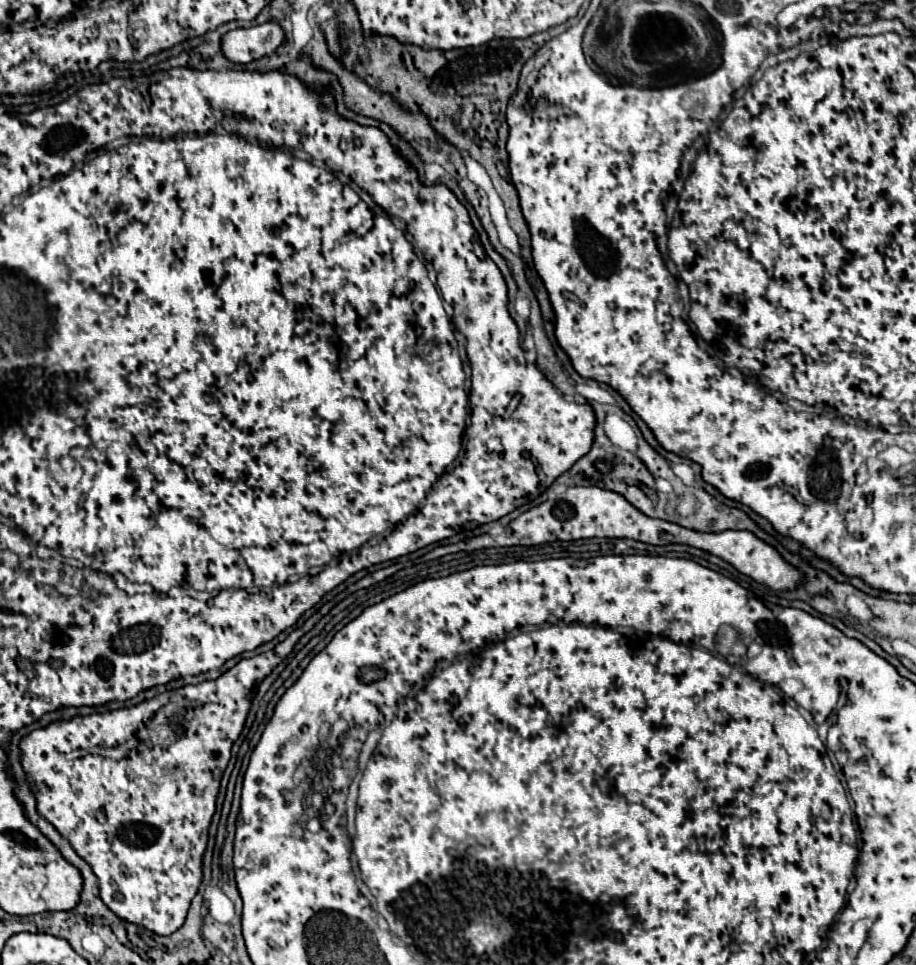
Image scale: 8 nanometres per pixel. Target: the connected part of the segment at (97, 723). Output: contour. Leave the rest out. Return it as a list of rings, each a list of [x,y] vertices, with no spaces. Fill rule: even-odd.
[[[370,574],[366,575],[325,603],[274,650],[240,660],[234,668],[230,668],[216,680],[206,680],[194,686],[182,686],[180,694],[194,704],[190,704],[182,712],[180,722],[172,724],[172,732],[176,734],[176,740],[164,748],[162,746],[146,748],[140,742],[136,750],[130,750],[122,760],[112,760],[112,758],[88,752],[88,748],[94,748],[94,746],[110,748],[110,746],[124,744],[128,738],[132,738],[134,732],[144,728],[150,716],[154,716],[154,712],[158,710],[154,706],[156,700],[154,702],[146,700],[138,706],[120,708],[104,714],[88,714],[88,716],[74,716],[70,720],[58,720],[48,724],[46,728],[38,728],[30,732],[20,740],[18,744],[20,762],[24,768],[26,780],[30,782],[32,794],[36,798],[38,814],[46,818],[70,842],[74,852],[90,864],[100,884],[102,902],[118,918],[144,926],[160,936],[168,936],[184,924],[190,902],[196,896],[198,886],[202,882],[202,857],[208,840],[208,826],[216,811],[220,778],[228,766],[230,748],[244,728],[252,698],[258,690],[256,686],[260,686],[260,682],[292,652],[294,644],[335,605],[350,594],[374,584],[373,577]],[[82,750],[88,754],[78,756],[76,752],[82,752]],[[100,814],[106,818],[104,822],[100,820]]]

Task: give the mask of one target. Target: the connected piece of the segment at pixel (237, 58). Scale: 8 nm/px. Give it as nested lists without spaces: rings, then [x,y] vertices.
[[[276,22],[250,28],[236,28],[222,36],[222,54],[236,64],[248,64],[262,56],[274,54],[284,42],[284,30]]]

